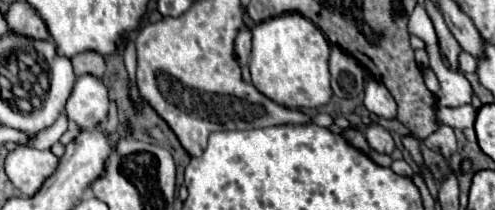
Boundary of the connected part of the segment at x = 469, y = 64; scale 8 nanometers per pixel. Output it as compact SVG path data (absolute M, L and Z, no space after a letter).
M461 52L459 54L459 70L461 72L475 72L477 70L477 58L467 54L467 52Z

